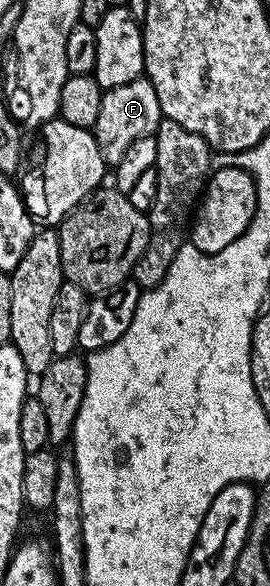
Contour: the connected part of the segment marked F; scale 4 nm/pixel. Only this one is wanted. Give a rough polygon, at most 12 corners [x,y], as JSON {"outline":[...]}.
{"outline":[[147,76],[104,91],[92,135],[105,167],[162,115]]}

